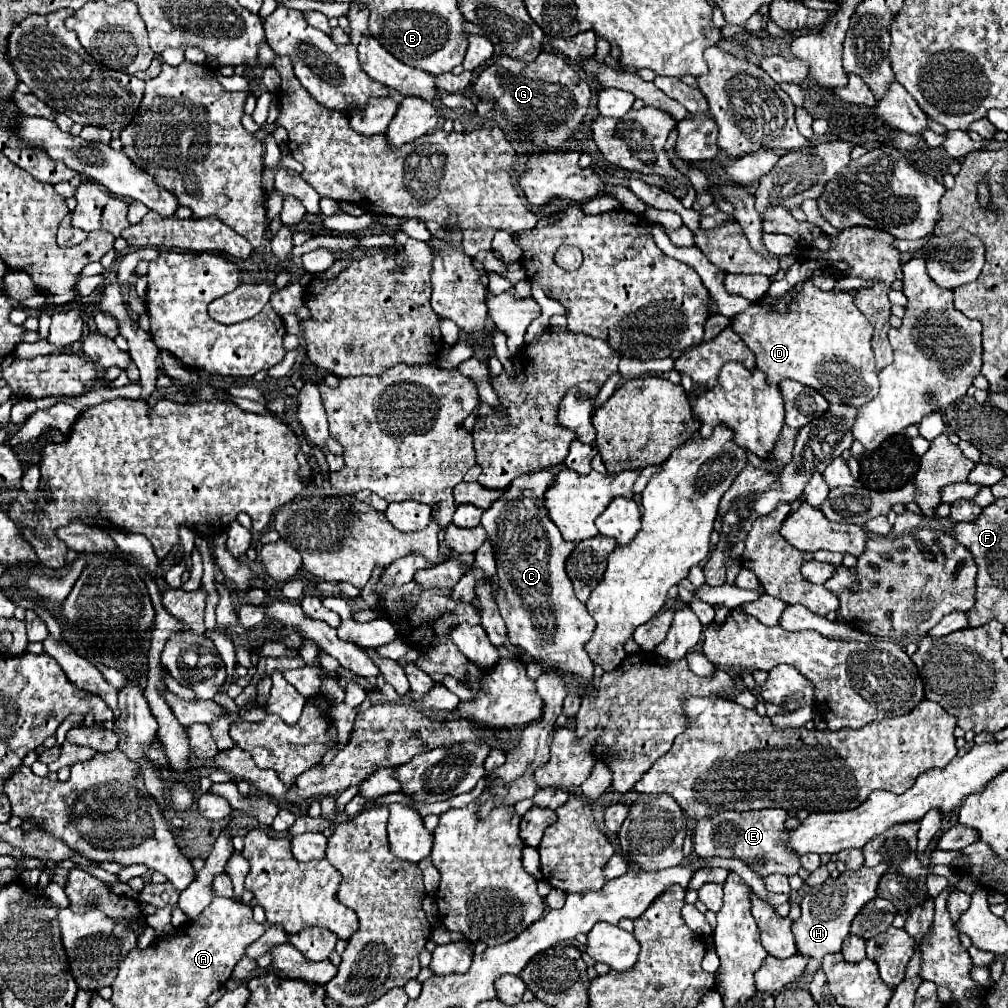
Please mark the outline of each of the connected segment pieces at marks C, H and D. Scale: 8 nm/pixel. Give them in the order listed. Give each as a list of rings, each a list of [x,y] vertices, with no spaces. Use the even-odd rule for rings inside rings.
[[[549,470],[521,474],[481,516],[481,526],[497,560],[495,600],[511,644],[549,668],[561,668],[591,682],[593,662],[583,646],[593,636],[595,622],[585,604],[577,600],[565,572],[565,562],[575,544],[561,538],[545,508],[545,492],[553,482],[555,474]]]
[[[877,864],[873,868],[861,868],[857,872],[845,870],[837,880],[829,878],[821,886],[815,888],[803,888],[801,892],[801,918],[793,922],[793,934],[797,952],[807,960],[807,966],[803,970],[803,978],[809,978],[815,974],[817,968],[821,968],[821,962],[827,954],[841,952],[843,938],[849,934],[849,926],[863,904],[873,900],[877,894],[877,884],[881,874],[887,870],[885,864]]]
[[[805,280],[781,298],[757,300],[751,308],[731,318],[731,326],[755,352],[757,368],[765,372],[771,384],[791,378],[815,388],[829,402],[853,404],[857,408],[879,394],[879,378],[869,344],[873,326],[847,292],[823,292],[811,280]],[[765,312],[771,314],[765,318]]]

